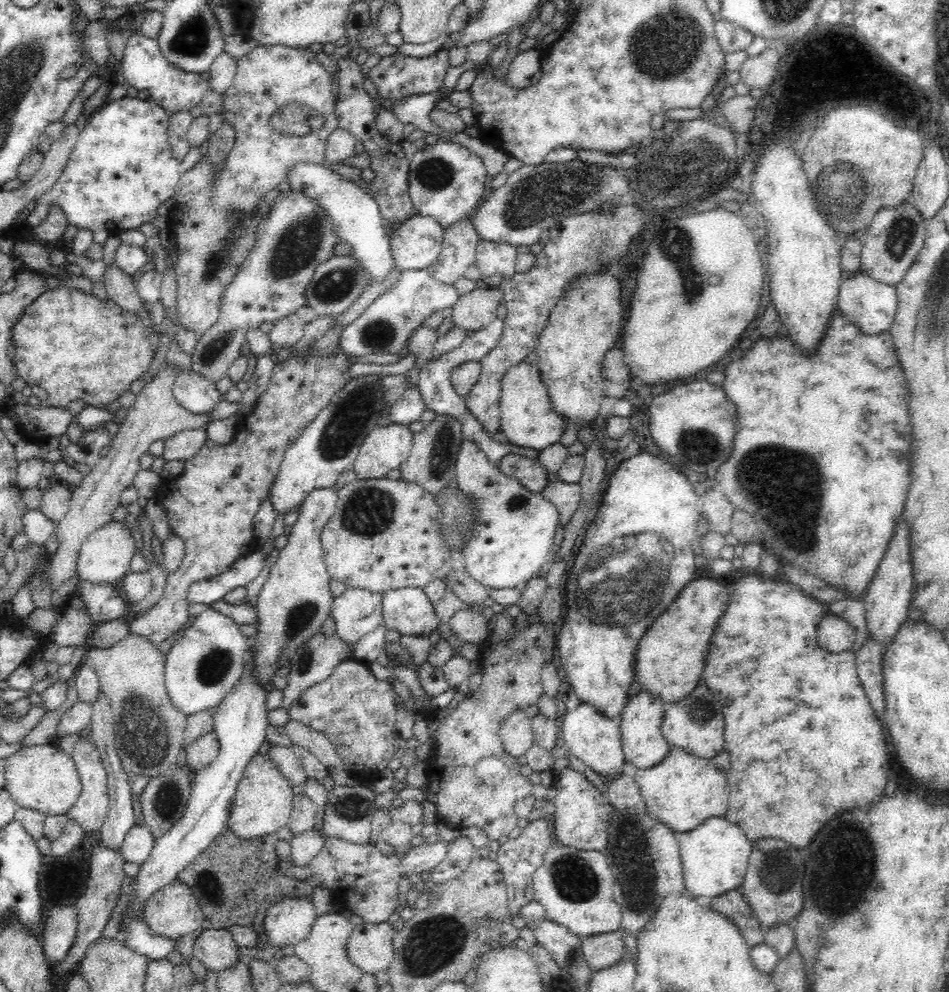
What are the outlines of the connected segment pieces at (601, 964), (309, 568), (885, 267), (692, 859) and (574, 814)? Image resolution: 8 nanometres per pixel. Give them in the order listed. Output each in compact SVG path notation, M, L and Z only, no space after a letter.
M619 930L581 938L583 955L590 968L596 972L615 966L626 954L624 939L623 932Z
M318 488L305 497L297 521L287 536L287 544L279 552L268 581L258 594L255 608L258 622L256 634L250 638L249 652L256 663L254 677L264 689L273 688L273 676L279 664L290 659L302 643L320 631L331 614L334 596L329 584L332 579L324 561L320 536L336 511L337 503L337 492L332 488Z
M909 202L896 208L880 208L870 222L869 228L858 234L862 239L861 270L882 284L896 286L908 272L911 264L924 246L926 236L925 219Z
M710 816L694 830L678 834L679 851L683 866L685 888L694 896L710 896L738 889L744 876L752 850L752 841L737 825L724 816Z
M572 767L558 772L558 782L552 791L551 801L555 806L554 830L556 840L562 845L580 850L601 852L608 842L608 816L610 808L605 794L600 792L586 776Z

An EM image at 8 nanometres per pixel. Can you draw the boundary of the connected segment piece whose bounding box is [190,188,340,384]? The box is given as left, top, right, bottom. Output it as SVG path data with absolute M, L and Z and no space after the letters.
M292 188L289 192L280 192L271 207L263 212L261 221L257 226L256 240L246 260L238 267L233 279L224 287L218 320L204 334L199 335L194 352L190 354L191 370L200 373L214 384L227 376L229 366L236 360L236 356L240 355L240 346L247 343L246 332L259 330L262 322L274 323L268 338L275 348L288 348L302 340L305 322L295 312L302 306L306 306L304 290L310 284L314 270L319 264L334 256L334 246L340 244L340 237L335 232L332 219L326 215L322 207L318 206L318 201Z

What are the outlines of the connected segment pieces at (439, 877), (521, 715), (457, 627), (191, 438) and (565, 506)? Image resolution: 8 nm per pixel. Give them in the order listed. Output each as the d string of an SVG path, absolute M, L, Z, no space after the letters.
M460 835L448 843L445 859L431 871L431 879L435 884L460 876L472 858L477 855L472 841Z
M524 711L512 712L502 721L497 742L510 756L523 756L533 740L532 721Z
M472 608L457 610L450 618L448 624L450 630L458 638L467 644L484 644L488 640L488 628L486 618L482 613Z
M206 426L198 429L187 429L166 439L163 458L164 461L186 461L200 451L206 444Z
M560 479L549 482L541 496L548 500L559 512L559 524L564 526L570 522L574 512L579 510L582 499L581 487L578 483L569 484Z

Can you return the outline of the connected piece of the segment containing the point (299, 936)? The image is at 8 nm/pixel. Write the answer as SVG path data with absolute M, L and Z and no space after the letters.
M312 897L308 899L302 898L284 898L276 902L266 914L264 930L268 936L268 947L286 947L287 945L295 946L298 942L305 940L314 927L315 921L318 919Z

